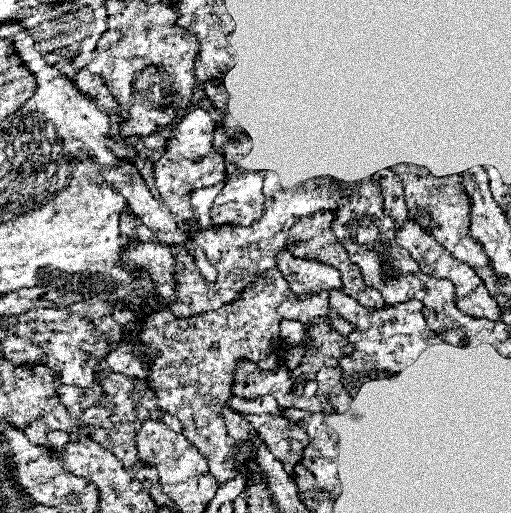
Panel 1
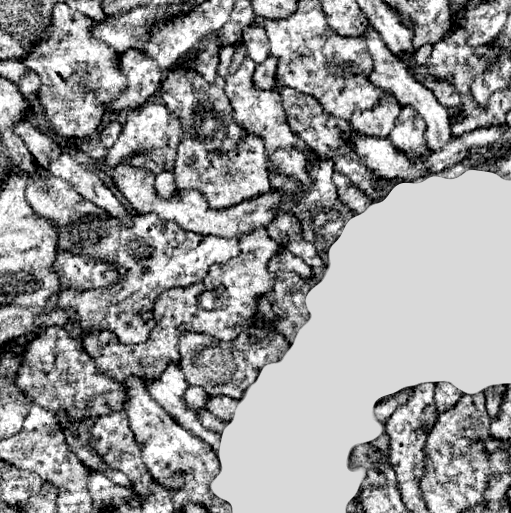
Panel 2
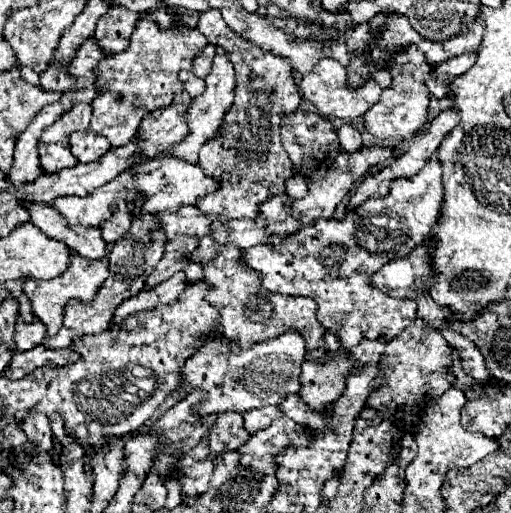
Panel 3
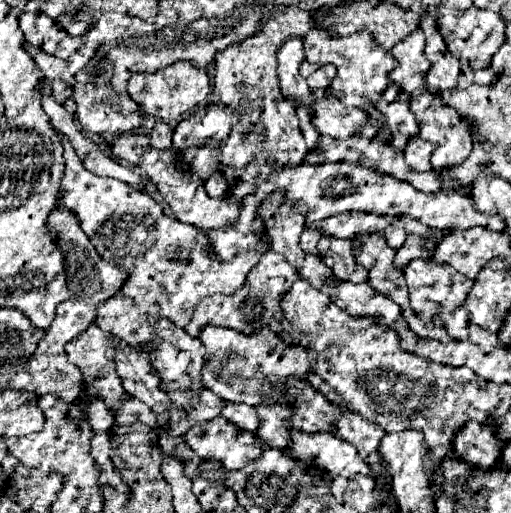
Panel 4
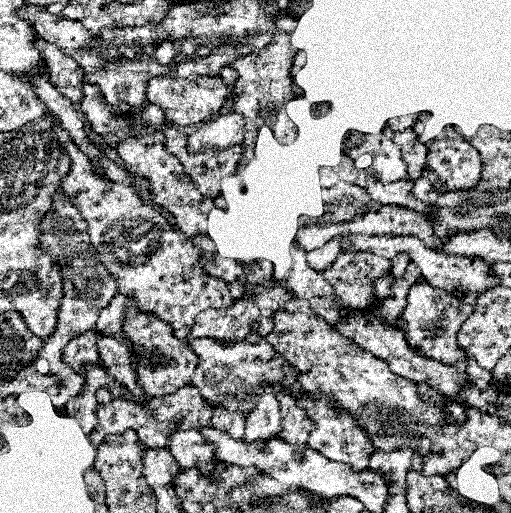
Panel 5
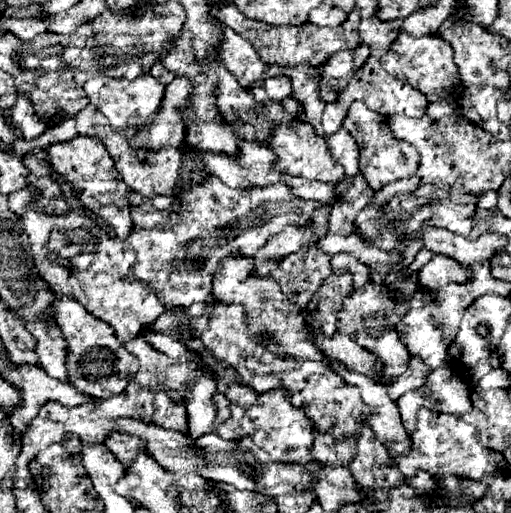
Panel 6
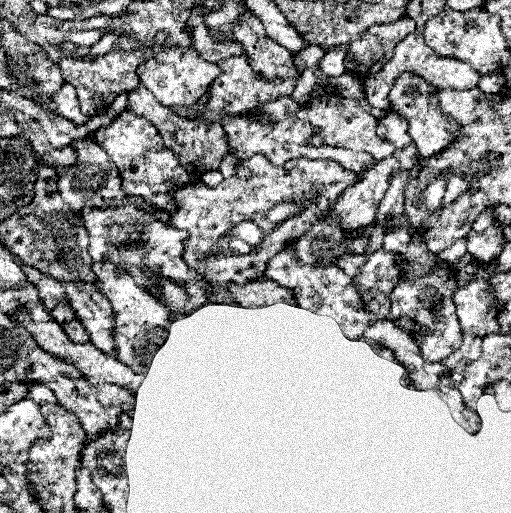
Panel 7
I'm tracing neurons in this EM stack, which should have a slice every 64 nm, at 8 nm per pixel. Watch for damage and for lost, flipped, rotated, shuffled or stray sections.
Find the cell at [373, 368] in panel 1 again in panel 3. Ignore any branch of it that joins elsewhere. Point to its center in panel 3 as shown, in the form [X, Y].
[88, 395]

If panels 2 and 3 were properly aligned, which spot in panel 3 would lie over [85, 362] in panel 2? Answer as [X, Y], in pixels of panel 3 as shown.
[392, 364]

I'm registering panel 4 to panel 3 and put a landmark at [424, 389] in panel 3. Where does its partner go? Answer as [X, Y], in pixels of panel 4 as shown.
[86, 389]

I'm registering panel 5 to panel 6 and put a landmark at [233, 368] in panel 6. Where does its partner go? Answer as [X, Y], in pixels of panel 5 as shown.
[289, 366]

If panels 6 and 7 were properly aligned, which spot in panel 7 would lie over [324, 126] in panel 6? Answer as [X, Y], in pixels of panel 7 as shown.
[374, 102]

